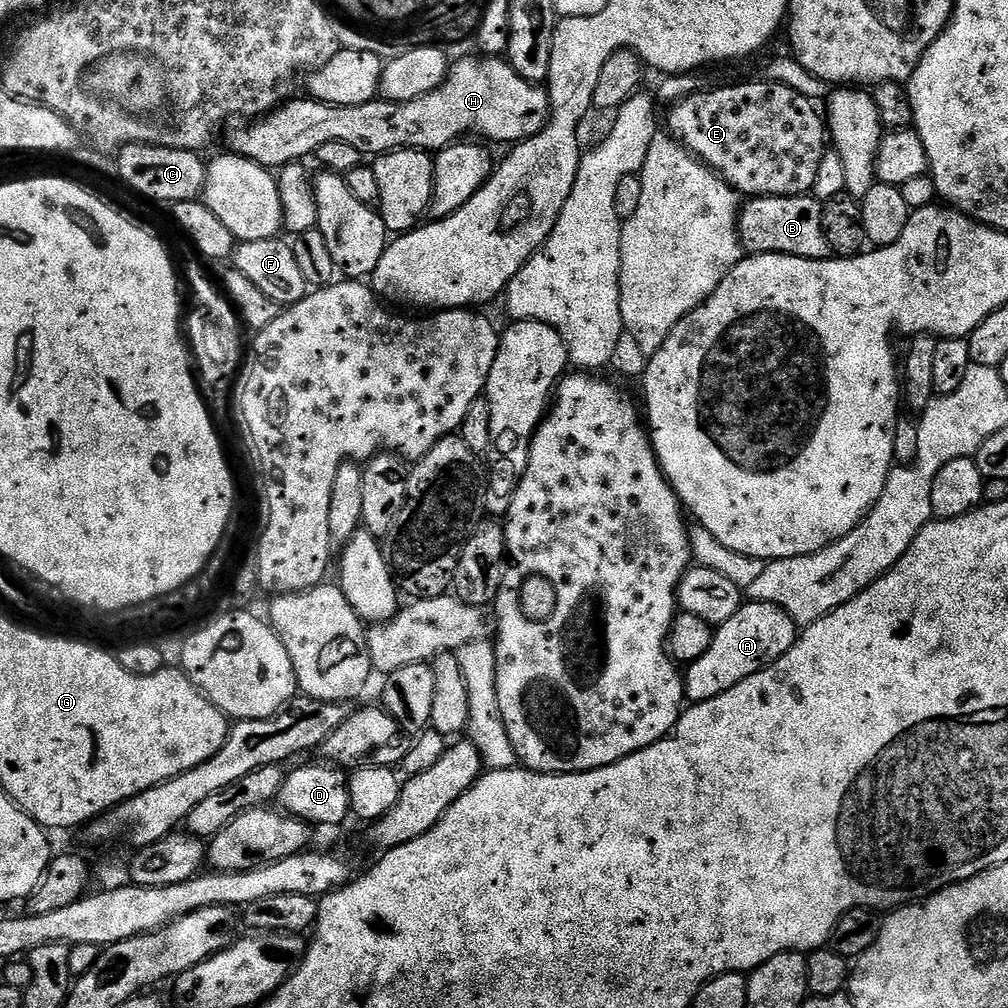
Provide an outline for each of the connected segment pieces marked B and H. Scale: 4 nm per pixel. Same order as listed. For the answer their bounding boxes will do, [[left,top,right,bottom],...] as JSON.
[[738,194,833,260],[231,56,552,170]]

